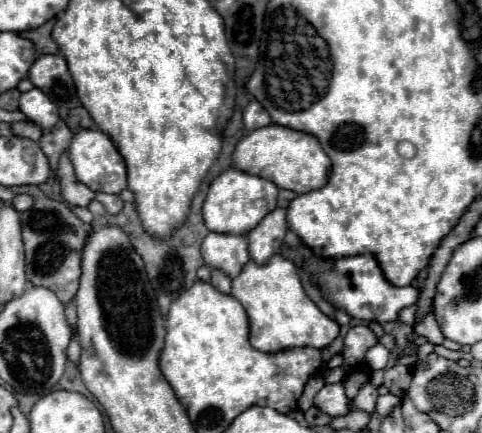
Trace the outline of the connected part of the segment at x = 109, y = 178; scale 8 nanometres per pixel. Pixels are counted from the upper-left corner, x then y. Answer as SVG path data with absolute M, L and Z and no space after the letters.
M81 130L75 134L69 156L77 174L77 180L89 186L93 192L105 192L105 194L121 194L127 188L127 166L119 154L119 150L113 146L113 142L99 130Z

